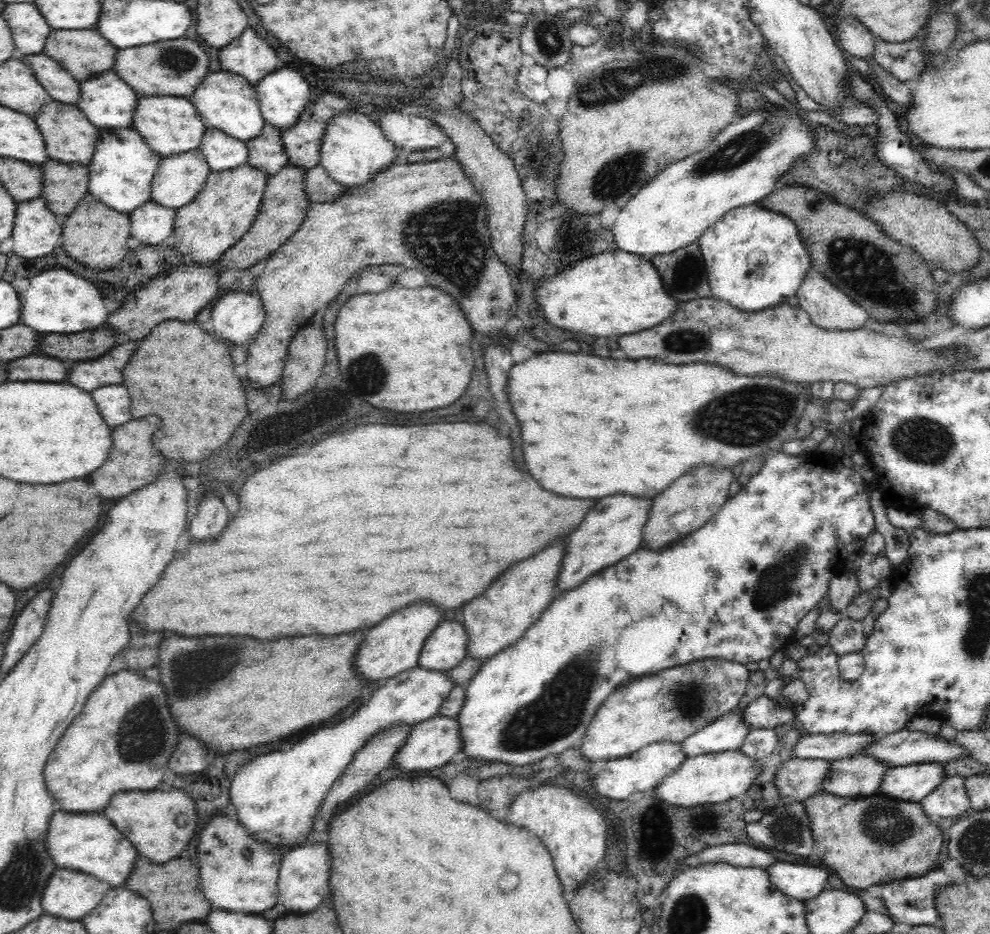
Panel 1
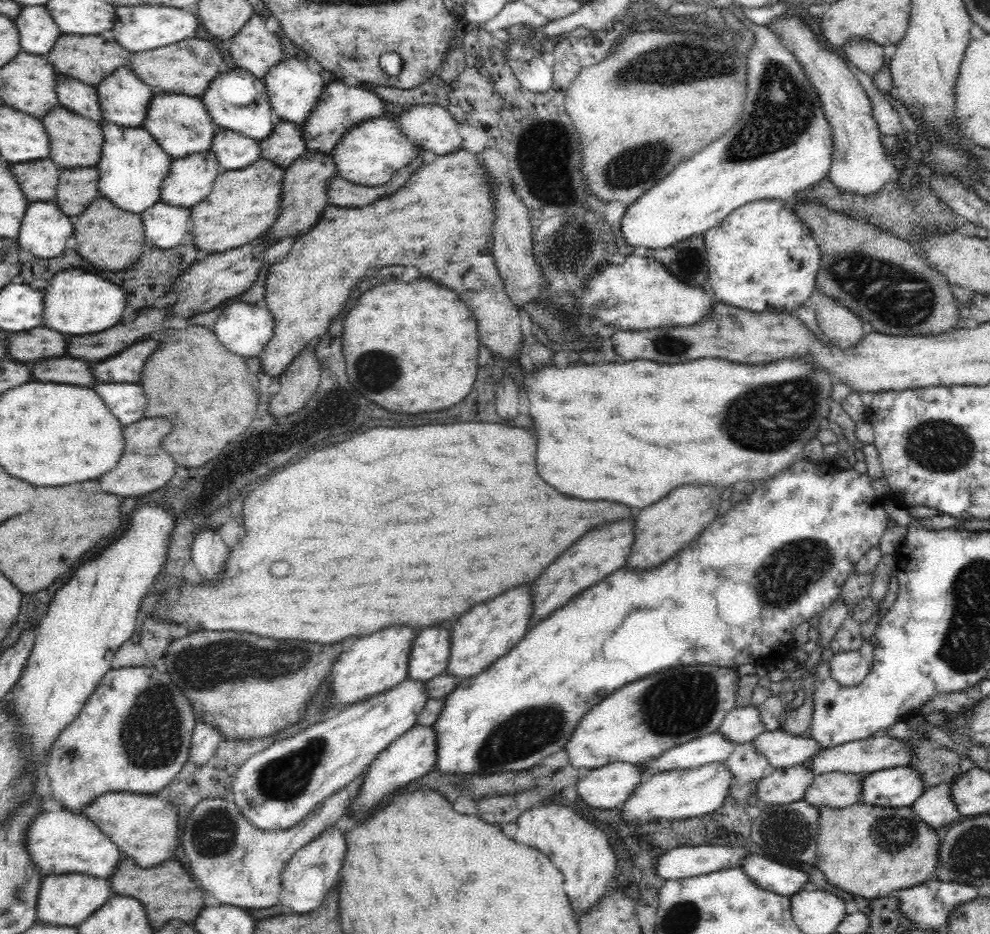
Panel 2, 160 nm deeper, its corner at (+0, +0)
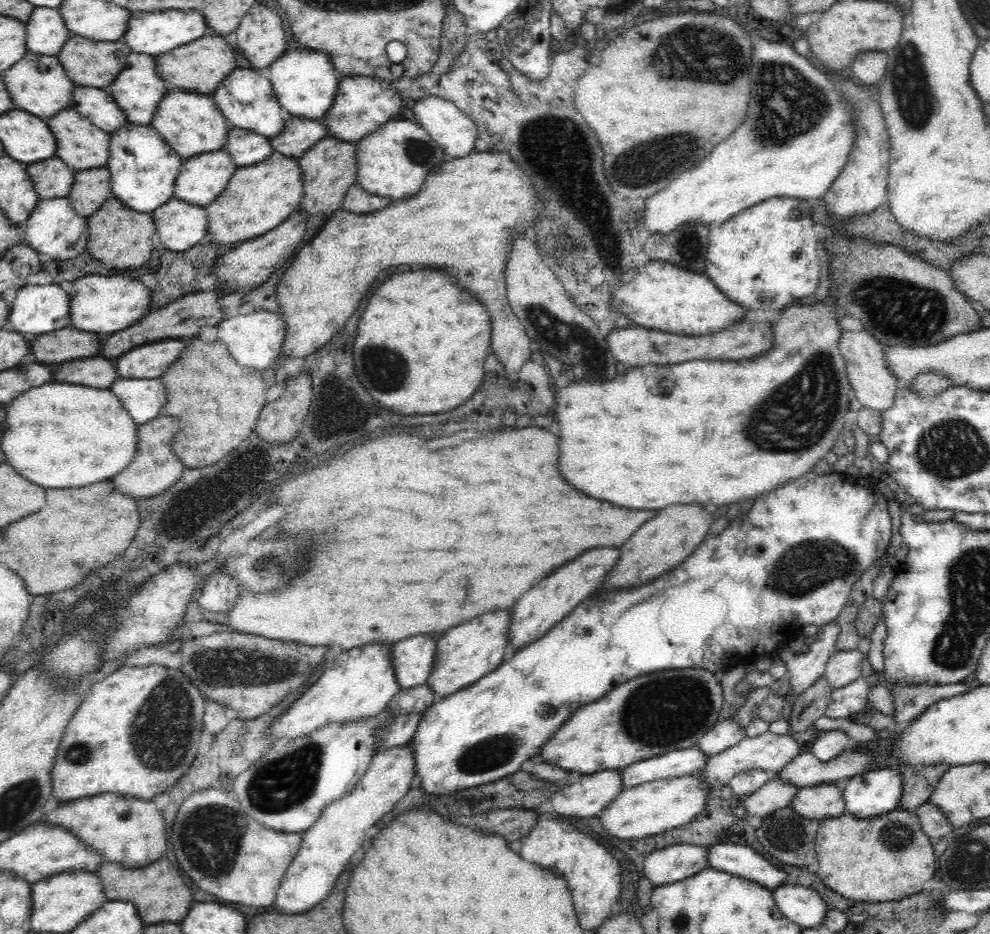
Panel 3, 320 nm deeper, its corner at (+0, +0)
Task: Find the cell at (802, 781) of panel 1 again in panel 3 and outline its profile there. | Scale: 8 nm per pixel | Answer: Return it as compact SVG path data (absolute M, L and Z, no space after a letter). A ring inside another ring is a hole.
M771 775L756 792L746 796L742 802L746 821L751 817L758 817L763 821L767 816L770 816L776 810L790 807L790 802L796 794L796 787L792 783L786 783L776 779L776 776Z

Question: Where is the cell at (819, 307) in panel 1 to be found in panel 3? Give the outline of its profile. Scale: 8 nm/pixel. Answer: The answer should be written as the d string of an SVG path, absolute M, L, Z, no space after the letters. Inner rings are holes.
M843 329L839 340L839 349L847 363L847 375L851 384L852 394L856 396L856 400L860 402L860 405L880 414L892 409L900 382L889 369L887 356L883 346L880 346L880 342L876 342L864 330L854 332Z

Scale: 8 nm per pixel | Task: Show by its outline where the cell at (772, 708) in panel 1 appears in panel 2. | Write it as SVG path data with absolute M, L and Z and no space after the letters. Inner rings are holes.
M754 705L734 707L722 720L718 733L724 740L736 745L750 743L765 730L760 721L760 711Z

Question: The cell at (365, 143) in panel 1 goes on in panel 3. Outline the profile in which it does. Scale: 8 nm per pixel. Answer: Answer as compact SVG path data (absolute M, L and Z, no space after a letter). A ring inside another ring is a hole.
M392 119L357 142L357 182L366 192L389 202L406 200L420 192L428 174L449 157L417 122Z

